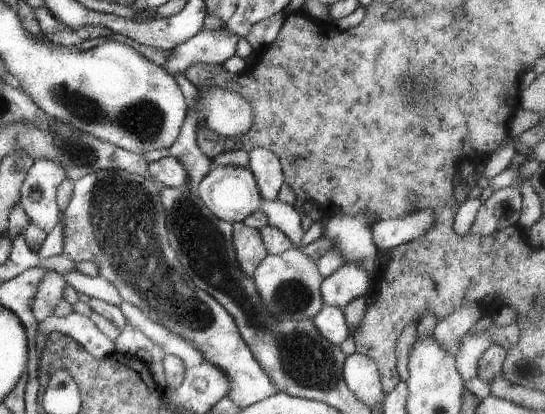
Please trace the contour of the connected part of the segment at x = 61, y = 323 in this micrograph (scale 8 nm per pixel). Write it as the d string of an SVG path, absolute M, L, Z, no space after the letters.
M73 311L64 317L51 315L37 323L36 334L46 336L51 332L66 334L93 358L103 358L115 351L113 341L101 330L97 330L97 326L88 316Z

